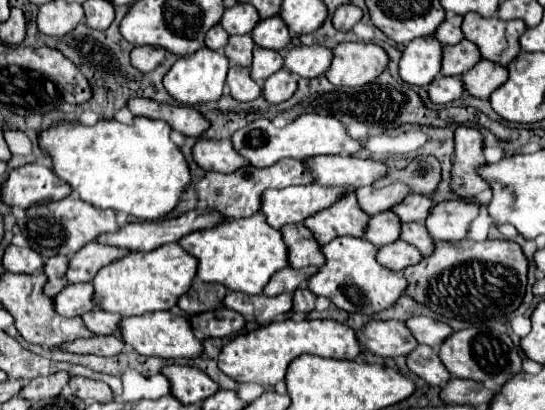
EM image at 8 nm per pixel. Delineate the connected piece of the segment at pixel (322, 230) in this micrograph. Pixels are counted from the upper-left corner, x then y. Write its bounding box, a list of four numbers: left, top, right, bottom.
[305,194,371,244]

